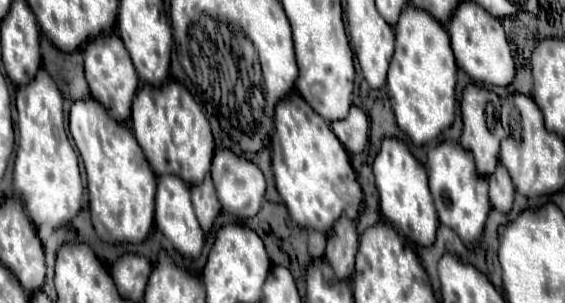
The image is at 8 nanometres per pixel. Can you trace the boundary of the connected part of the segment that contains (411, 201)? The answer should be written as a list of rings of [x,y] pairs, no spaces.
[[[386,137],[374,159],[372,169],[380,193],[380,211],[384,219],[396,225],[396,229],[400,229],[400,233],[404,233],[404,237],[408,237],[412,243],[424,247],[432,245],[440,221],[434,207],[434,197],[428,187],[428,173],[424,165],[416,161],[416,157],[410,153],[408,145],[402,139]]]

